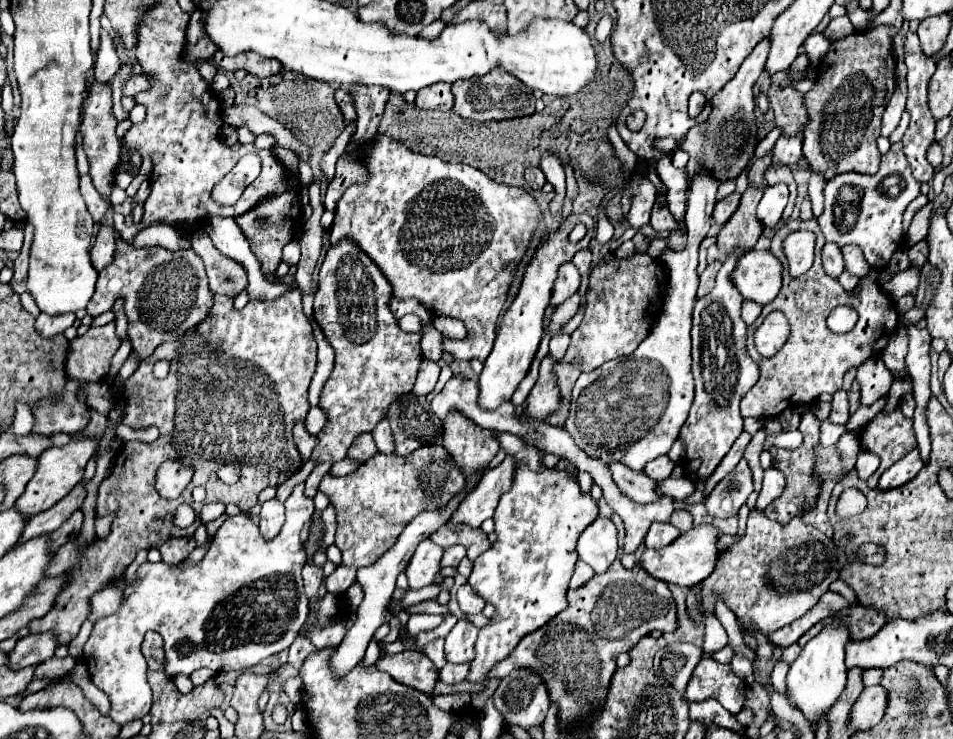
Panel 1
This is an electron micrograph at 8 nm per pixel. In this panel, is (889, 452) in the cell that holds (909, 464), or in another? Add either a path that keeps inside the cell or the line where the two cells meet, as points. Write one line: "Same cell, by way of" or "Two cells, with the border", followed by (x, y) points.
Two cells, with the border (877, 488), (881, 474), (888, 467), (896, 463), (896, 461), (902, 459), (904, 455), (917, 448)

